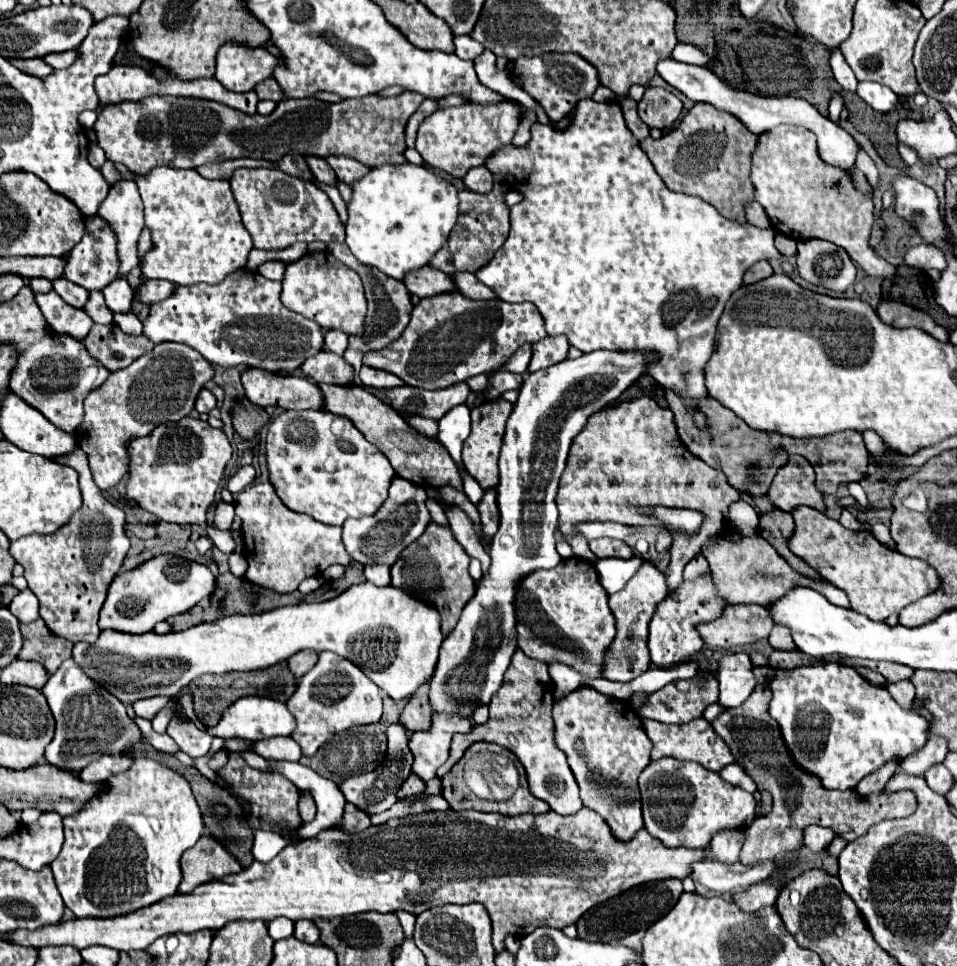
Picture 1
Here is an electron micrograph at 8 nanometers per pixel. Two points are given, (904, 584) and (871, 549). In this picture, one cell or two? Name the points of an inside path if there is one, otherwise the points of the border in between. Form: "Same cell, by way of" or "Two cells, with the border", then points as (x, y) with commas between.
Same cell, by way of (887, 577)

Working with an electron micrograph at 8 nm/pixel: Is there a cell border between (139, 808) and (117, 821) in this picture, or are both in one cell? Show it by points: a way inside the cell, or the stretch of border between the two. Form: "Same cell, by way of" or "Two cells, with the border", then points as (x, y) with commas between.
Same cell, by way of (132, 807)

